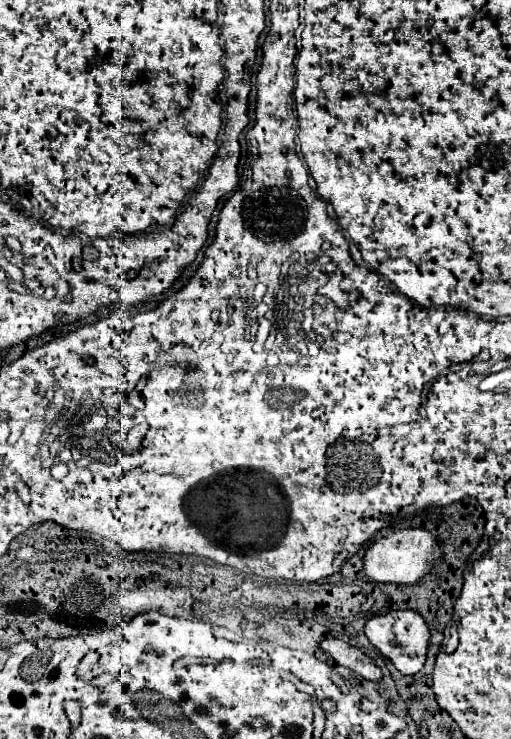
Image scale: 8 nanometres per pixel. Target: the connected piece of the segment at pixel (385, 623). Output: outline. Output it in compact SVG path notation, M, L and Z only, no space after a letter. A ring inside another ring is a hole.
M388 611L384 615L376 615L366 623L364 633L370 639L370 643L384 657L388 657L394 663L394 667L400 673L416 675L422 669L422 665L426 661L430 631L428 631L428 625L424 623L424 619L416 611Z

